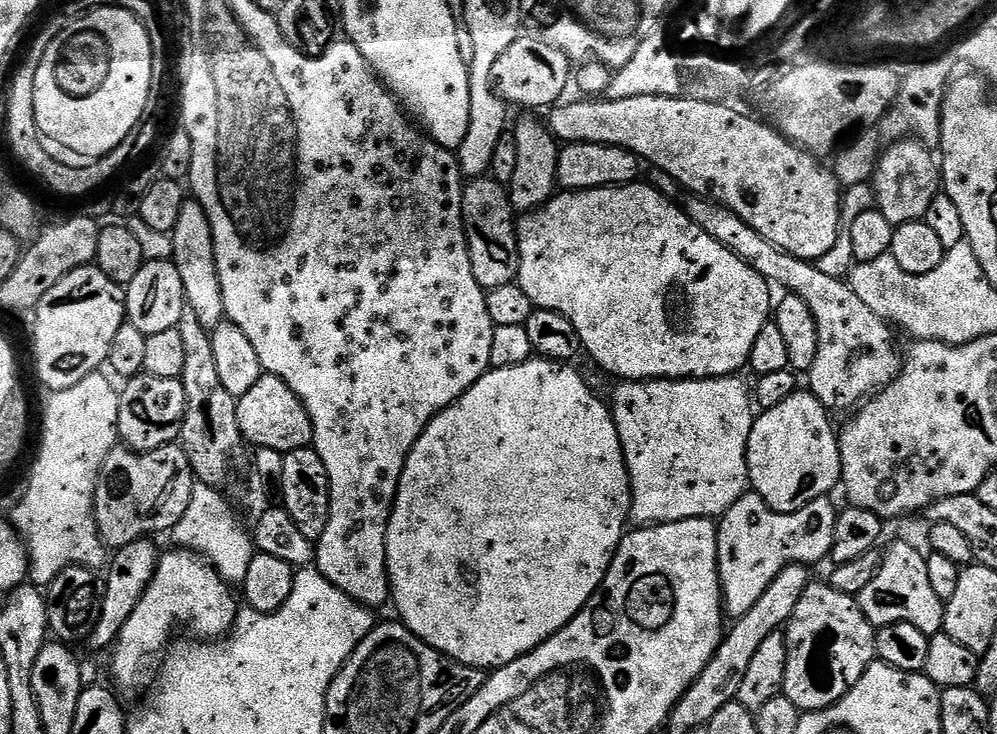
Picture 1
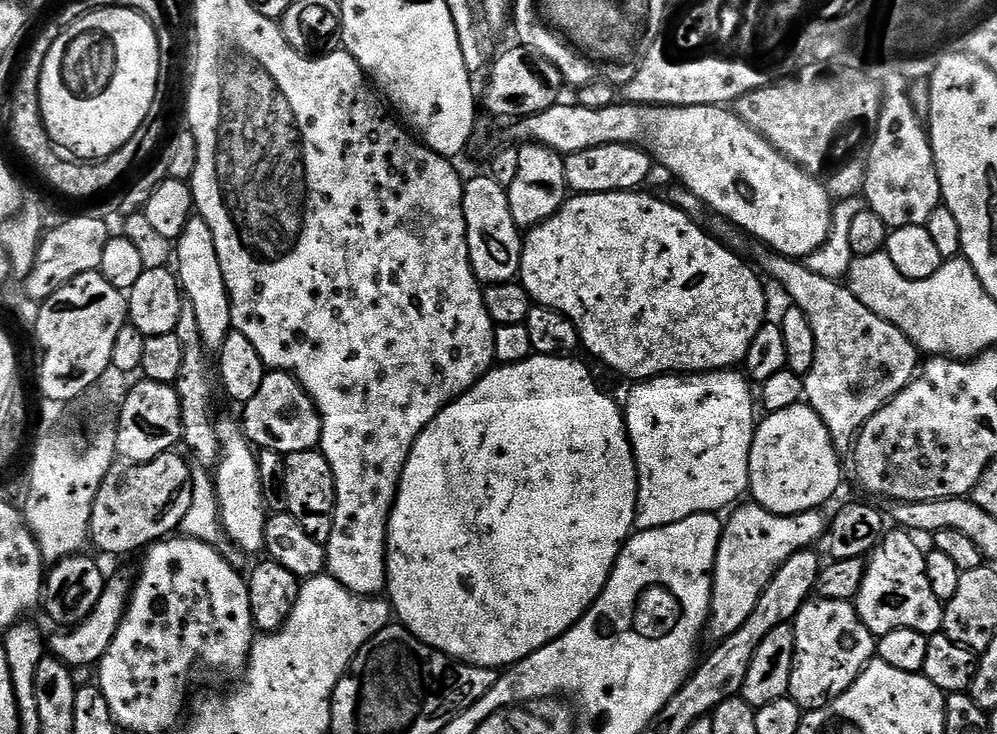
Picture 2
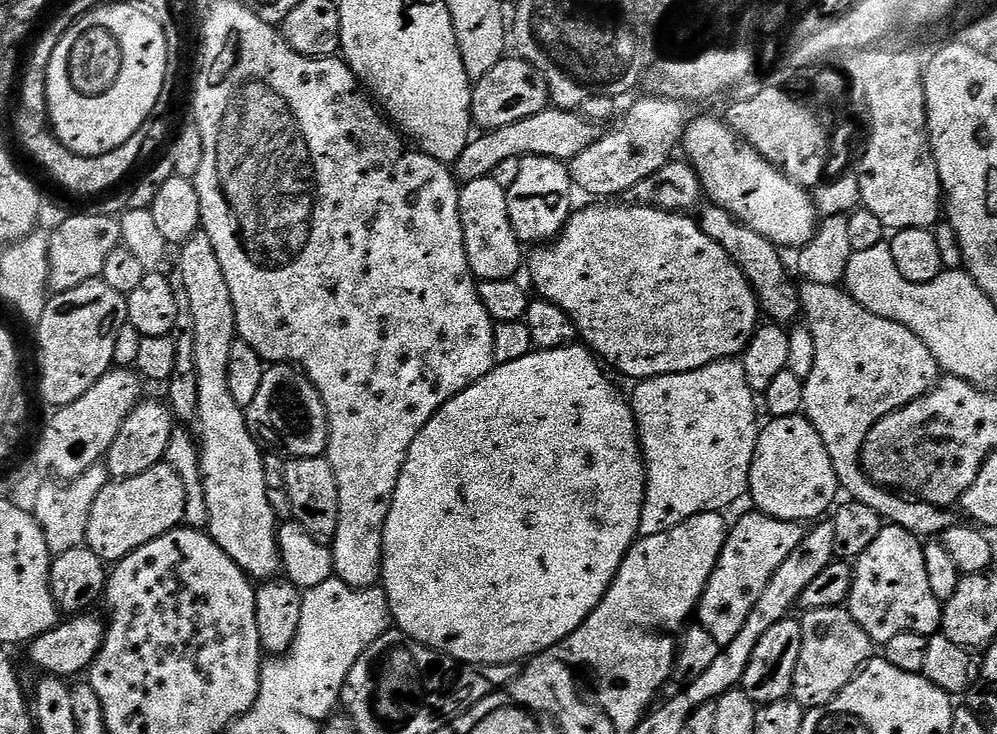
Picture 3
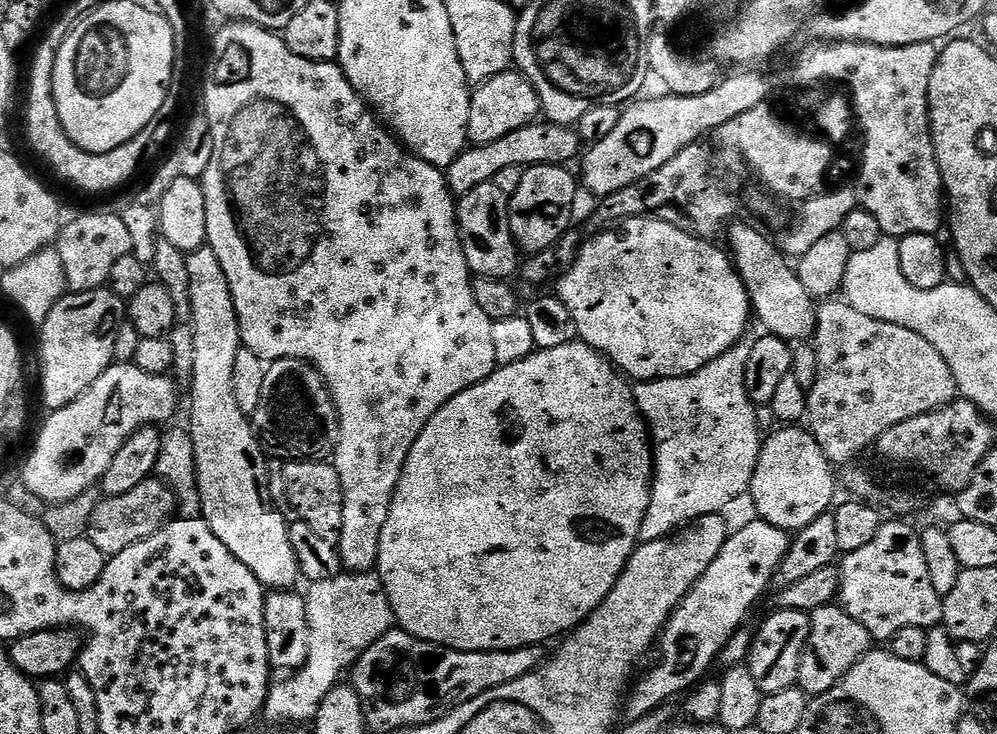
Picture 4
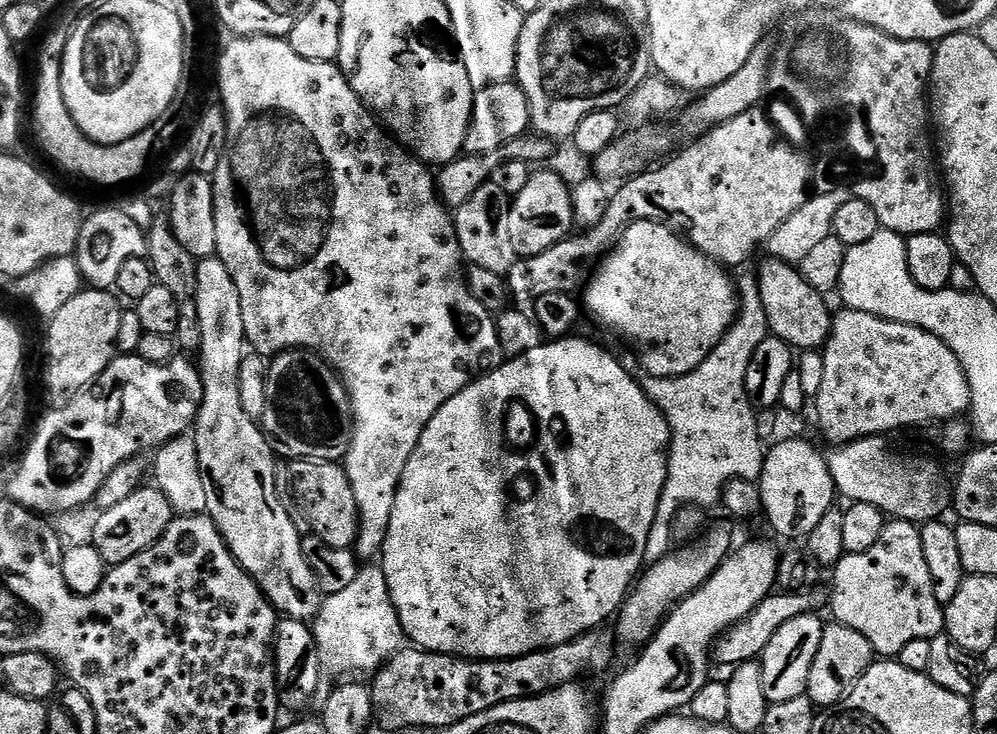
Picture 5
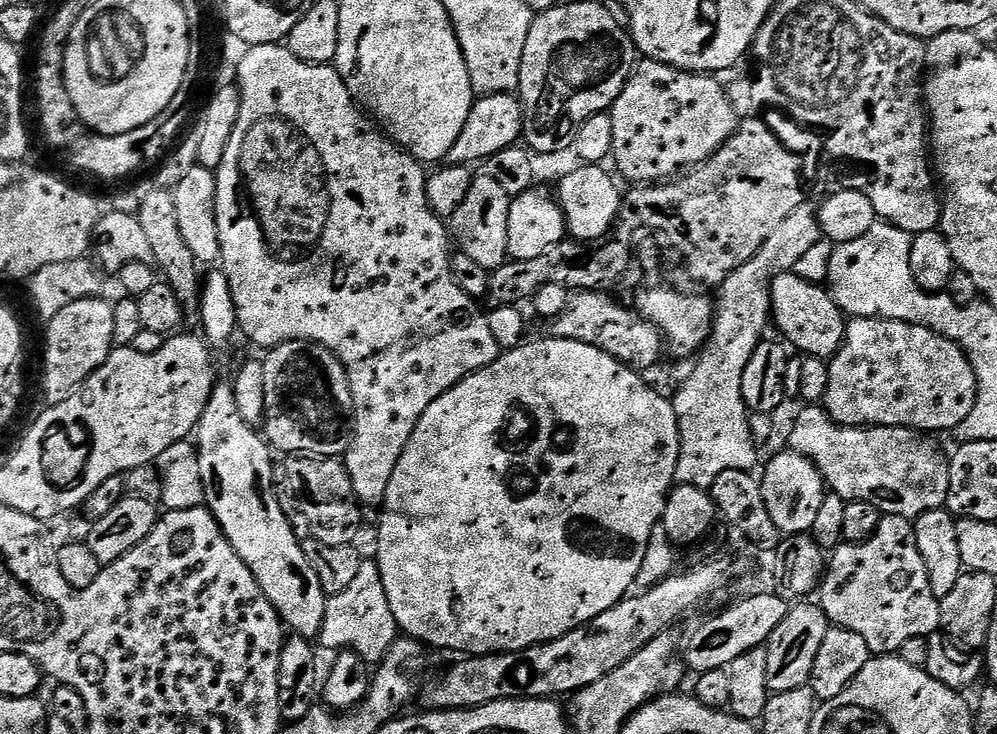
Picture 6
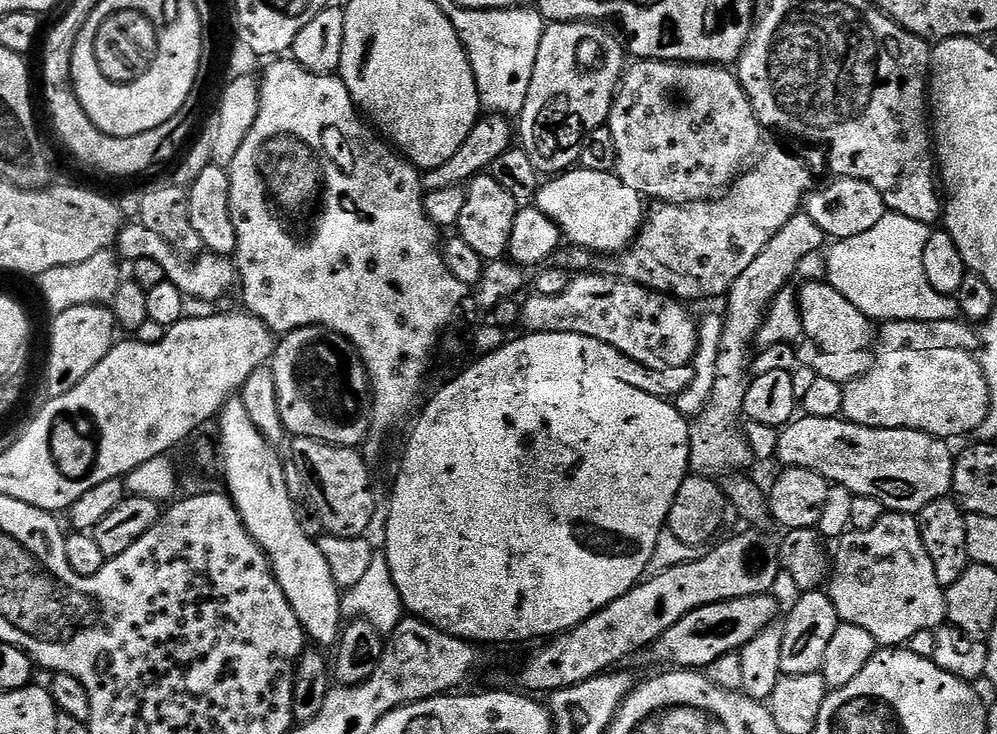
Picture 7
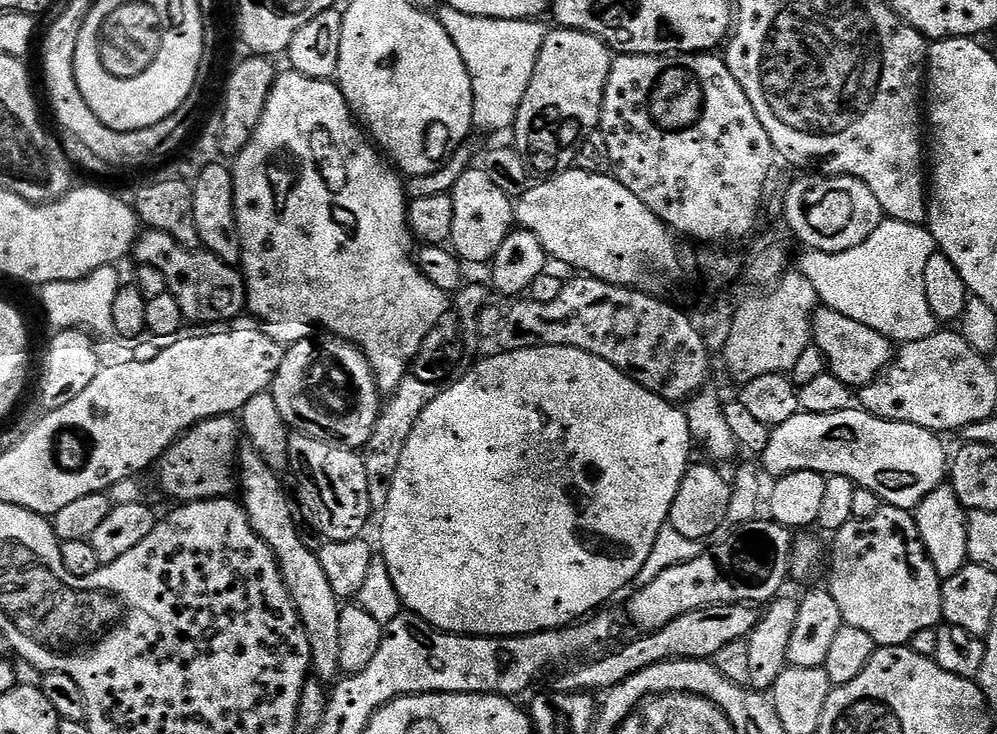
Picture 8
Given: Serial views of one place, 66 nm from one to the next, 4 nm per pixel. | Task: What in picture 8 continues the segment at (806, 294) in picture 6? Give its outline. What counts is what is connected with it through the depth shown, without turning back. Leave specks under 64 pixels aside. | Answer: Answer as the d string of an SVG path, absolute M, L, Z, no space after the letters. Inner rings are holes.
M827 306L819 307L813 316L812 338L824 353L832 374L851 388L874 380L891 363L894 355L893 341L885 333Z

